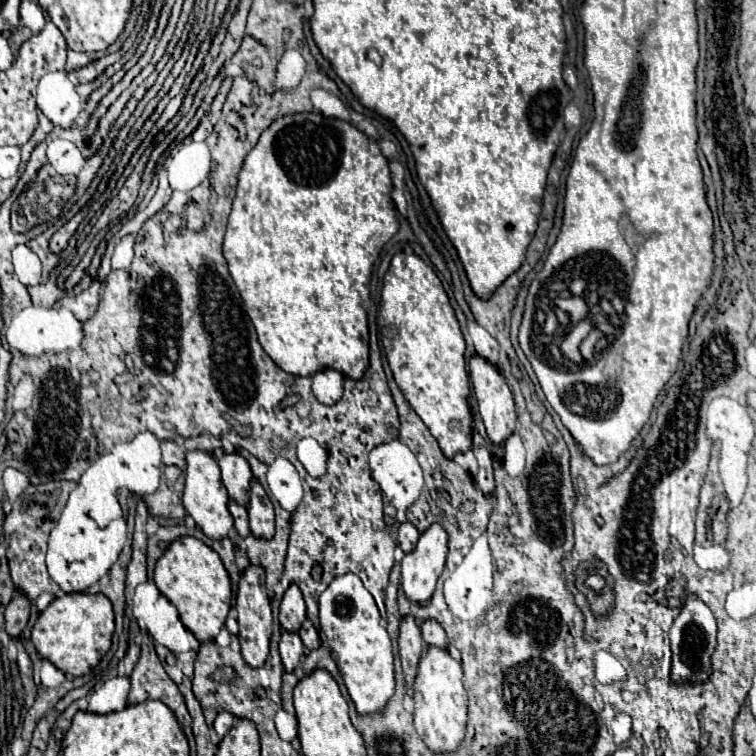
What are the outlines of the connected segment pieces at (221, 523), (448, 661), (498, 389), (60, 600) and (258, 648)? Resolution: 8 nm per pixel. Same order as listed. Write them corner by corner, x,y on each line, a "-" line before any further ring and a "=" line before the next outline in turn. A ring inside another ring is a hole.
188,452
186,454
186,488
182,494
182,504
186,512
194,518
196,526
212,540
222,540
228,536
230,528
234,528
234,518
228,510
228,492
220,480
220,468
212,454
206,452
=
428,646
420,658
418,676
414,680
414,726
424,744
436,754
456,752
466,734
468,696
462,686
462,666
450,656
448,650
=
472,356
470,380
488,438
494,444
504,444
514,434
516,426
514,398
504,376
498,372
496,366
484,362
484,358
=
64,594
50,602
32,628
32,644
42,658
70,676
88,674
112,646
114,612
104,594
=
248,566
248,570
242,574
238,594
236,594
236,612
238,612
238,626
240,626
238,640
242,644
242,656
248,666
260,668
268,658
270,652
268,646
272,636
272,610
270,610
270,598
266,594
266,584
264,584
264,568

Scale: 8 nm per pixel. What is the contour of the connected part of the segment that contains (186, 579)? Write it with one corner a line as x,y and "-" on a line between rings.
192,536
178,538
156,562
154,584
176,606
186,630
190,630
202,644
212,642
218,636
230,612
232,588
230,576
214,550

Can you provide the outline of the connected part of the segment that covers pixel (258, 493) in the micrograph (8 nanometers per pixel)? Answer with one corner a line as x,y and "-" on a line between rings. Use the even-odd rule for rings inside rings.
252,480
248,518
250,518
250,530
256,538
270,540
274,536
274,508
268,494
256,480

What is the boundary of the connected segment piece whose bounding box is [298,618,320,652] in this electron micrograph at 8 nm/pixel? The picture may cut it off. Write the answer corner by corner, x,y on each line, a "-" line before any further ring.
306,618
306,622
302,624
302,628
300,628
300,640
302,640
302,644
304,644
304,648
310,652
310,650
316,650
318,646
320,646
320,636
318,636
318,632
316,632
316,628
312,626
312,622

